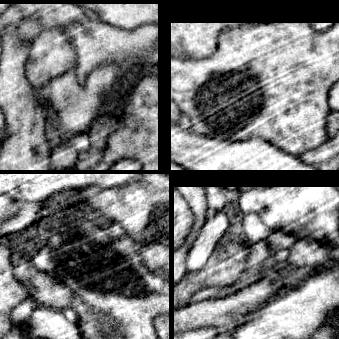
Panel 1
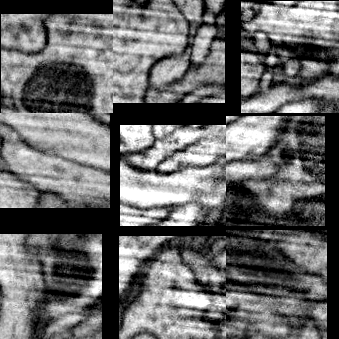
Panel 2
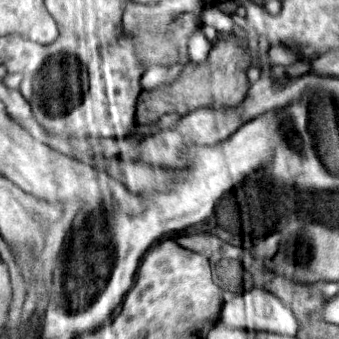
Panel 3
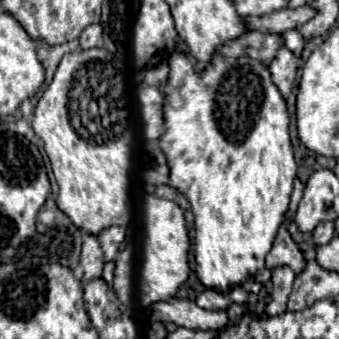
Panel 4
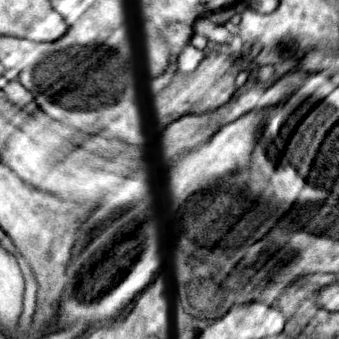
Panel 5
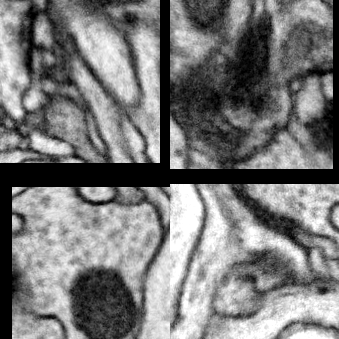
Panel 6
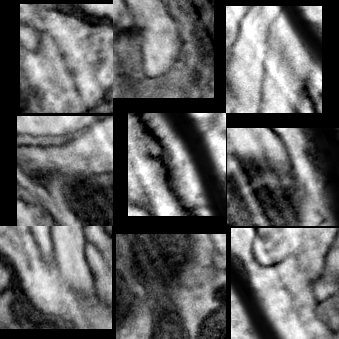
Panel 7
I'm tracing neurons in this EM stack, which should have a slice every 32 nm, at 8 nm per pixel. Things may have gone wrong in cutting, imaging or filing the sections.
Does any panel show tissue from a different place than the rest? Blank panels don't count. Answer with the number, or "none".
4

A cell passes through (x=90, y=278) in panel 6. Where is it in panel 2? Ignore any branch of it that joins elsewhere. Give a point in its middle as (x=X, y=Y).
(x=94, y=82)

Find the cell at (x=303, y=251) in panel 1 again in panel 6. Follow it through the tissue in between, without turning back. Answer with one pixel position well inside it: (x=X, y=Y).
(x=42, y=34)

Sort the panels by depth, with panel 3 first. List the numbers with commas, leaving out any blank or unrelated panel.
3, 5, 7, 2, 6, 1

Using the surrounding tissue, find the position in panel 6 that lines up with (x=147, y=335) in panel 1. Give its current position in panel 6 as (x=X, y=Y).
(x=300, y=4)

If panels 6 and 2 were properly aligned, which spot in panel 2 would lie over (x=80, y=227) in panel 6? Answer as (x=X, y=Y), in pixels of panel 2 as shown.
(x=128, y=55)

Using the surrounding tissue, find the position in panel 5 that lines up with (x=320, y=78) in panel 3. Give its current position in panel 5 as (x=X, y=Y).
(x=306, y=73)

